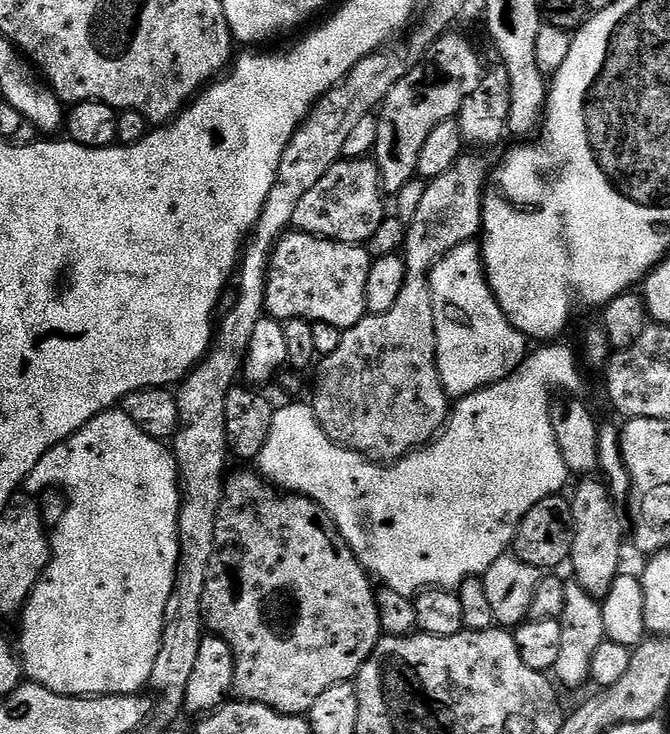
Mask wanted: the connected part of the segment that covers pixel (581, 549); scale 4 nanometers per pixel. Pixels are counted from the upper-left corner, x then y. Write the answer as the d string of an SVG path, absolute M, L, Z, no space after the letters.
M584 478L579 481L576 493L570 496L572 502L572 527L574 542L570 557L570 569L575 583L586 590L586 594L597 598L608 595L610 586L621 575L620 555L626 544L626 530L620 526L620 516L616 513L617 501L613 500L607 484L600 478Z

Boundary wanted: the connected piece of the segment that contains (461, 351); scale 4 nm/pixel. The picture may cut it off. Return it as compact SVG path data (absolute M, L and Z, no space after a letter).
M469 242L450 250L434 265L428 281L434 302L436 365L449 397L469 396L516 373L530 344L498 306L484 271L481 245Z

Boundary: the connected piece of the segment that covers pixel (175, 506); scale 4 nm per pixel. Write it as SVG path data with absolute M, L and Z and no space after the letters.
M109 410L98 414L93 420L86 422L86 426L79 428L73 436L54 446L41 458L38 466L34 466L34 470L26 481L26 488L29 488L32 494L47 492L49 488L57 486L70 493L68 509L66 518L62 518L62 522L58 522L58 526L51 533L48 565L28 596L28 602L24 605L22 615L19 617L21 620L18 655L22 661L23 675L31 683L40 684L63 696L135 696L144 690L144 687L147 689L152 679L154 662L158 658L158 650L162 642L166 602L170 602L170 594L174 590L176 581L176 567L180 565L182 485L180 468L176 464L173 449L167 443L150 438L150 434L138 430L138 426L134 426L134 422L126 418L123 410Z

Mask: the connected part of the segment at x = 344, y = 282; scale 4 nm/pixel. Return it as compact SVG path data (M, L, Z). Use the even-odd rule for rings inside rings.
M285 232L268 266L264 303L267 315L281 322L306 320L312 324L338 326L342 330L352 328L368 312L366 278L370 278L373 259L367 247L359 244L323 240L309 232Z

